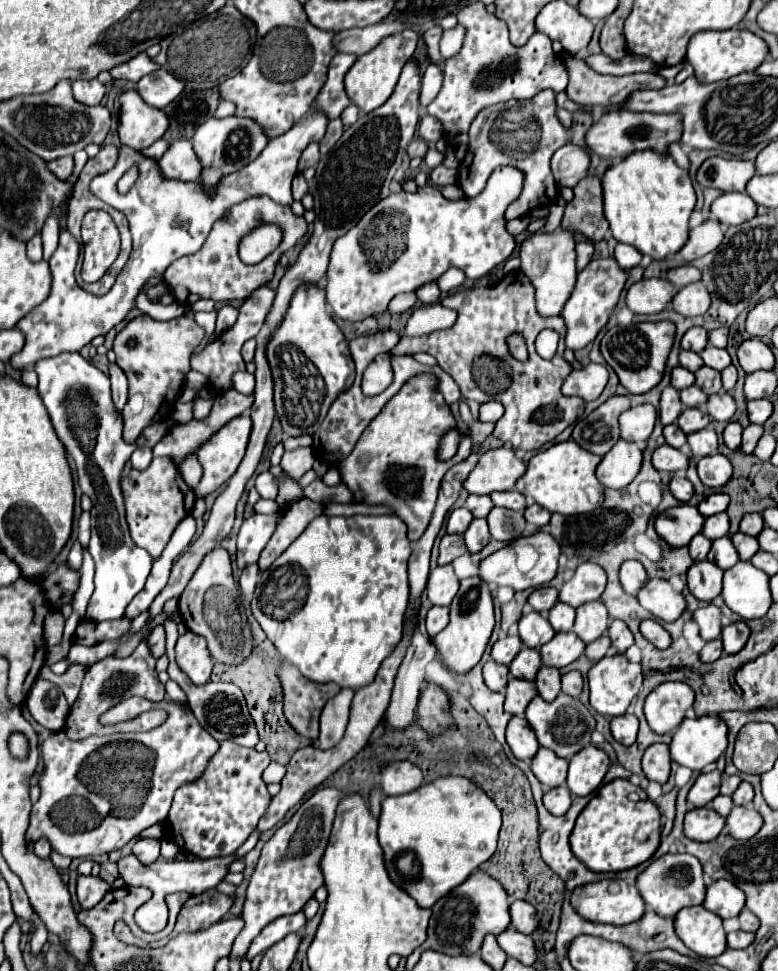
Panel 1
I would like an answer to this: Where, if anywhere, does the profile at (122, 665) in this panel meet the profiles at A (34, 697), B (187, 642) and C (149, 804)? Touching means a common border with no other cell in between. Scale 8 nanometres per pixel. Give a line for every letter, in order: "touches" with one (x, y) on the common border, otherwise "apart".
A: touches (66, 717)
B: apart
C: touches (121, 700)

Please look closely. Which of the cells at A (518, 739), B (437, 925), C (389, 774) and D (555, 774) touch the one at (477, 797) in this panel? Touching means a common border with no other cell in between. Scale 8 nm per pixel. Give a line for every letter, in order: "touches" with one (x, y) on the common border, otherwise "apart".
A: apart
B: touches (454, 887)
C: touches (404, 793)
D: apart

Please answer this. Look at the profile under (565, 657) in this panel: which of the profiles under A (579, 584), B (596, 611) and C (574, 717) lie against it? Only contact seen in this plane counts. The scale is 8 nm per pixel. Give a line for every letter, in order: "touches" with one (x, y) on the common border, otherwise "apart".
A: apart
B: touches (579, 638)
C: apart

